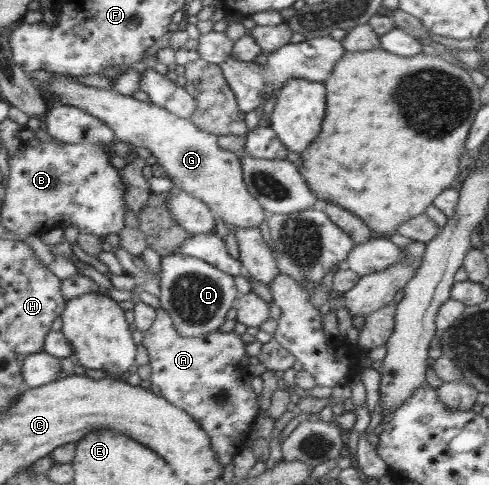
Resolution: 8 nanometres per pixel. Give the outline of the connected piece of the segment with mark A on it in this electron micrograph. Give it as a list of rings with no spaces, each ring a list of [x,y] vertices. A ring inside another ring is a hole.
[[[158,308],[154,324],[148,331],[144,332],[144,339],[142,339],[141,344],[148,351],[151,367],[149,380],[154,390],[172,405],[183,409],[194,421],[199,423],[202,431],[208,434],[211,448],[224,468],[236,454],[246,447],[245,444],[254,431],[253,424],[260,412],[256,400],[258,395],[250,386],[252,376],[247,367],[240,364],[242,359],[246,357],[245,347],[247,345],[245,343],[246,341],[235,332],[220,333],[219,330],[200,338],[182,337],[174,330],[174,324],[172,324],[172,318],[168,312]]]

